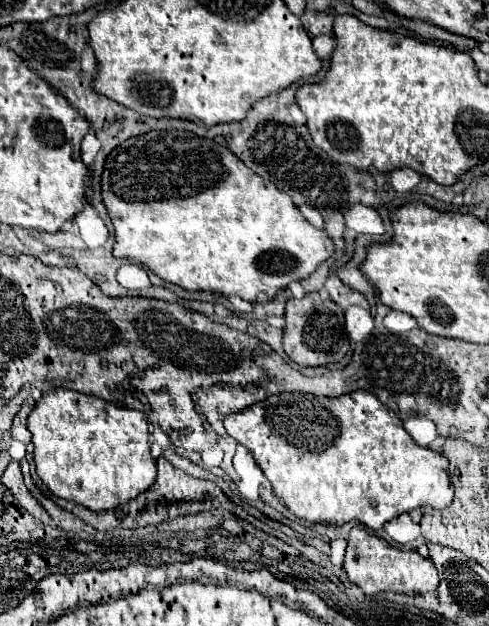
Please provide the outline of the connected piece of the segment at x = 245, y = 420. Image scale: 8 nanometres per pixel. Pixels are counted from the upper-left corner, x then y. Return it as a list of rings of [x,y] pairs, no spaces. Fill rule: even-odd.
[[[352,391],[352,393],[346,393],[342,397],[334,397],[334,399],[328,399],[328,397],[314,397],[314,395],[304,395],[304,393],[278,393],[278,395],[272,395],[260,403],[254,403],[246,409],[242,409],[240,413],[234,413],[234,415],[228,415],[224,419],[224,429],[230,437],[234,437],[240,445],[244,445],[256,459],[256,463],[260,465],[260,469],[264,471],[264,475],[268,477],[268,481],[272,483],[272,489],[274,493],[282,499],[282,503],[300,519],[306,519],[310,523],[320,523],[320,525],[344,525],[348,521],[360,521],[364,523],[366,527],[370,529],[380,529],[384,527],[384,523],[388,523],[392,517],[400,515],[400,513],[408,513],[416,507],[434,507],[434,509],[446,509],[450,503],[452,503],[452,495],[454,495],[454,487],[450,483],[450,477],[448,477],[448,459],[442,457],[440,453],[432,451],[432,449],[424,449],[424,447],[418,447],[412,437],[404,431],[402,427],[402,421],[398,419],[398,415],[382,405],[372,393],[366,393],[366,391]]]

